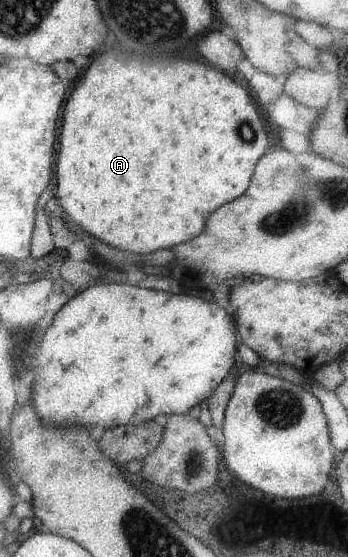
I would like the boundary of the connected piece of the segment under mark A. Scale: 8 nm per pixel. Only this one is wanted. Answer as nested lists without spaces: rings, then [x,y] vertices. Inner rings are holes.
[[[109,50],[98,52],[91,57],[91,62],[83,76],[76,81],[76,86],[69,89],[67,99],[61,108],[59,129],[57,131],[57,145],[53,179],[59,213],[66,220],[79,224],[89,236],[118,250],[131,252],[131,254],[147,254],[155,250],[170,249],[175,244],[191,240],[197,236],[209,218],[213,209],[230,202],[245,192],[254,171],[257,160],[263,156],[267,145],[267,132],[259,114],[255,109],[254,98],[239,77],[223,73],[211,66],[193,60],[169,58],[151,58],[151,56],[133,56],[131,52]]]

